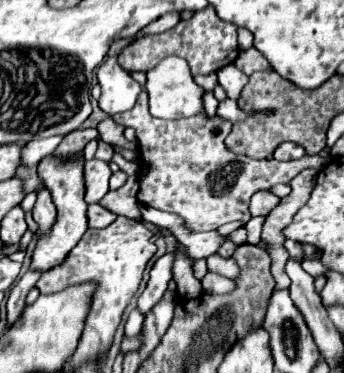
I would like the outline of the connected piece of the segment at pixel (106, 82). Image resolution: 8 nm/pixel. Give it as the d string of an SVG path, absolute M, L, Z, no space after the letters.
M124 38L112 43L106 60L98 68L98 82L102 86L102 96L98 100L100 108L114 116L118 112L126 112L136 104L136 98L142 86L132 78L130 72L120 68L117 57L120 50L132 42L132 38Z

